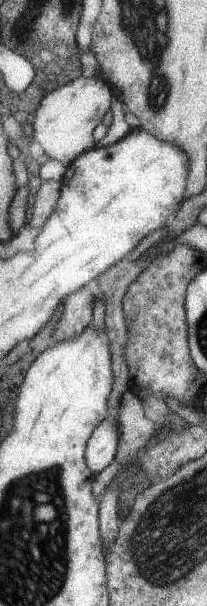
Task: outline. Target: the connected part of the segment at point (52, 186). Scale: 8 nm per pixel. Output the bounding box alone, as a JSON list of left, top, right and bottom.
[31,180,62,230]

